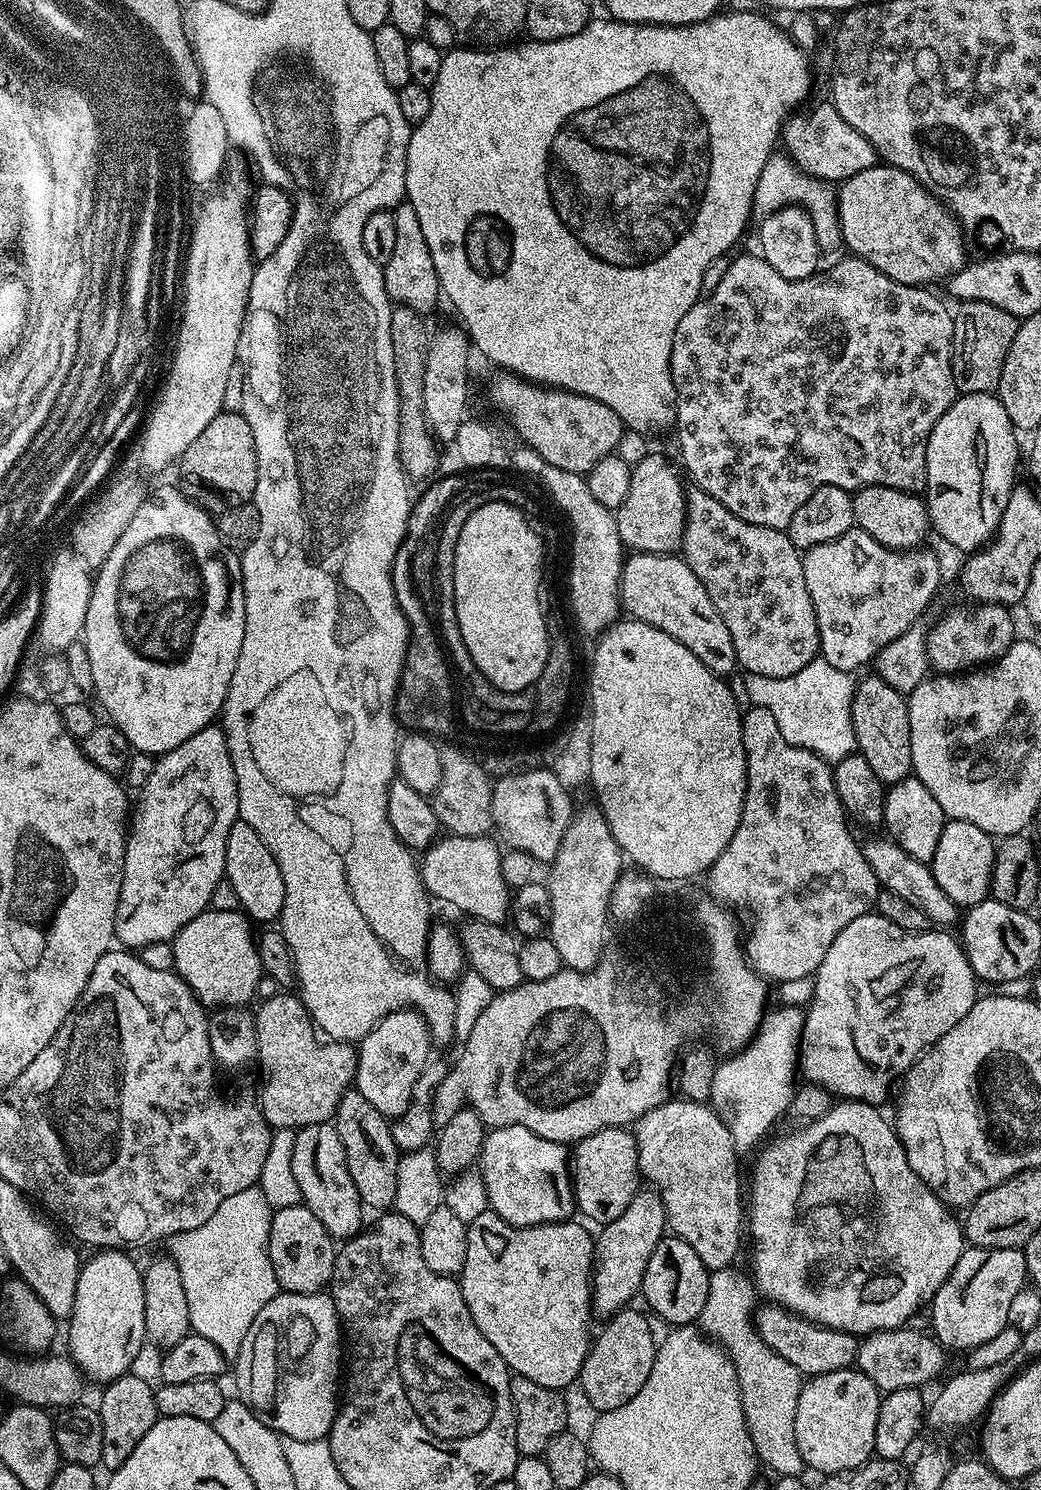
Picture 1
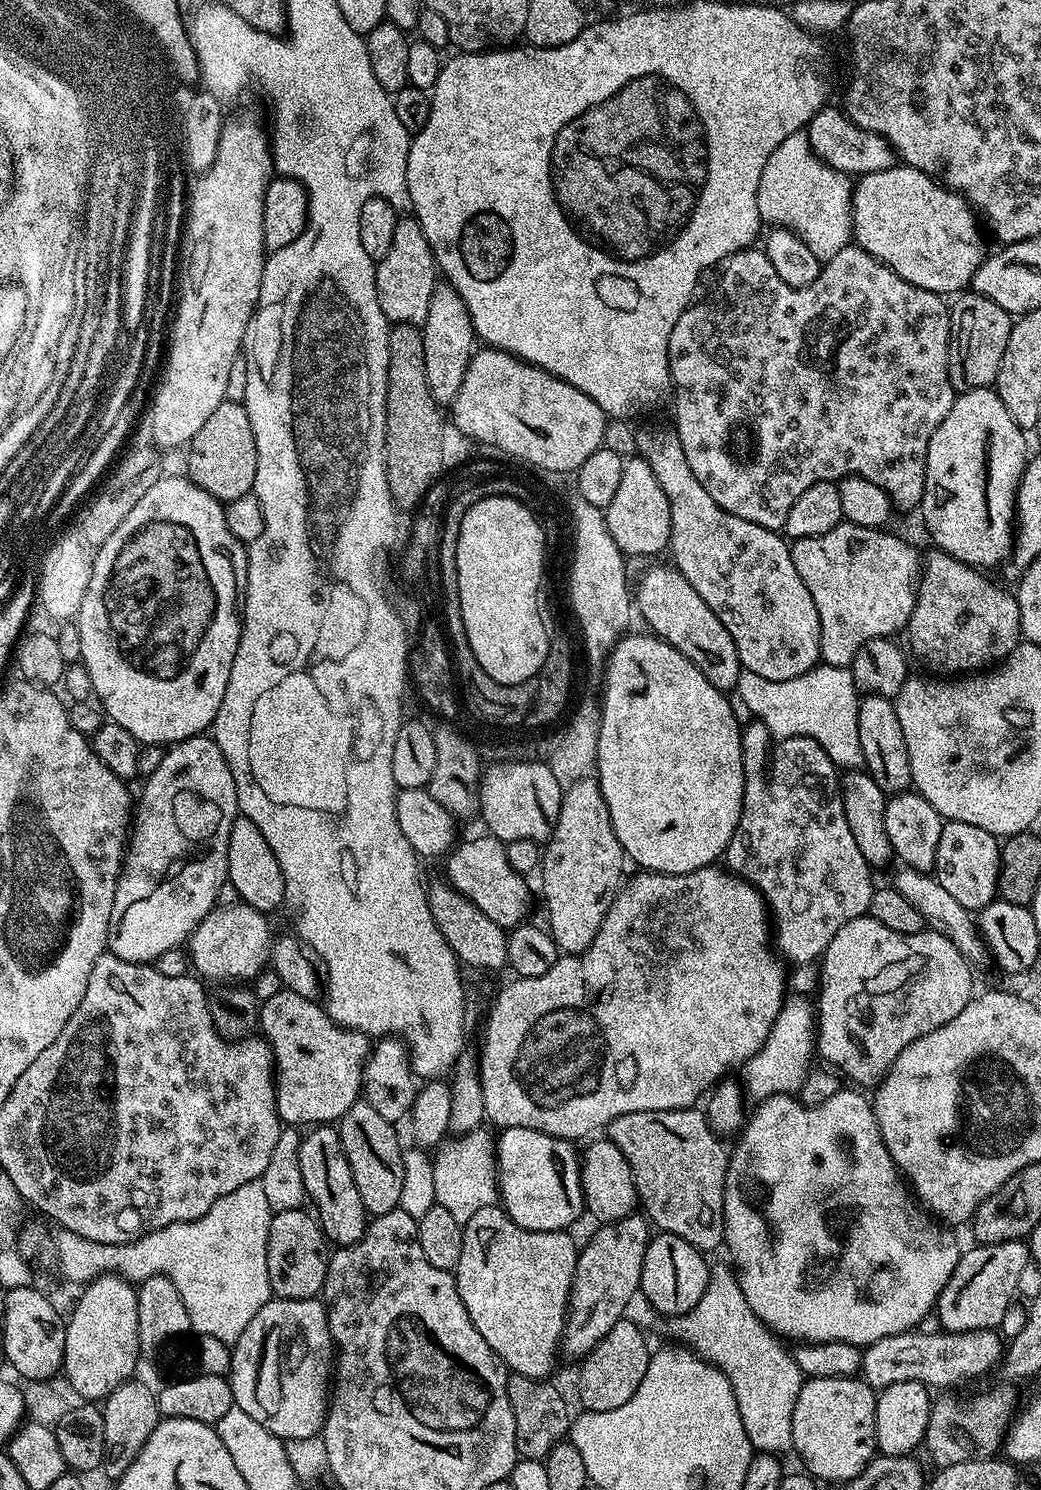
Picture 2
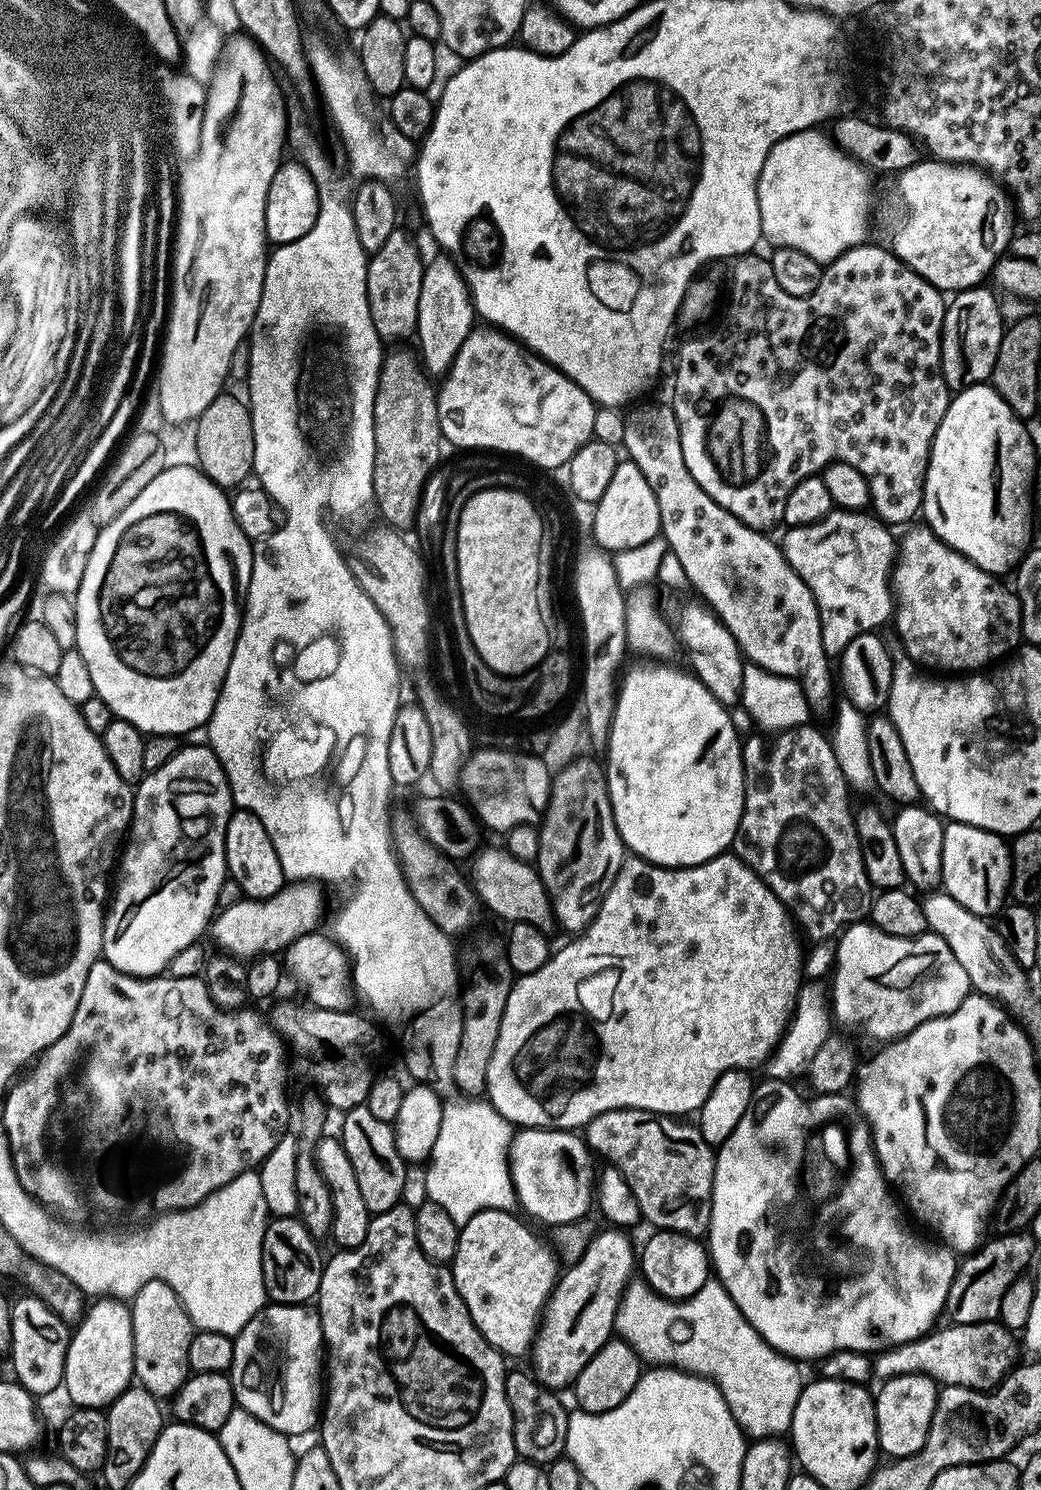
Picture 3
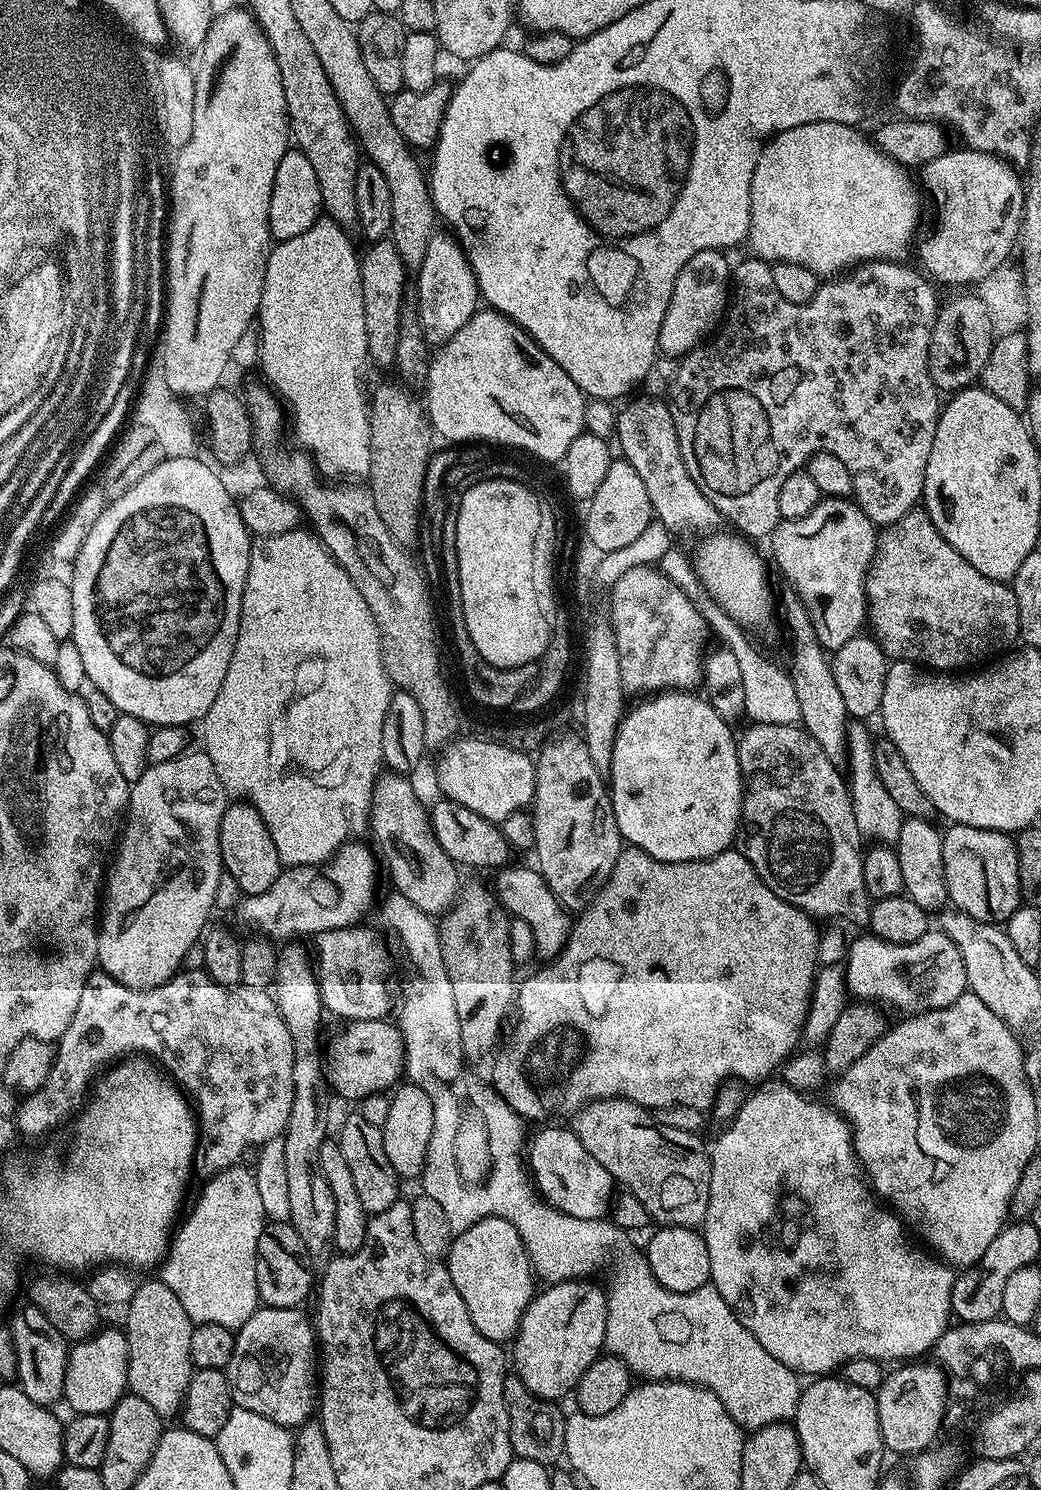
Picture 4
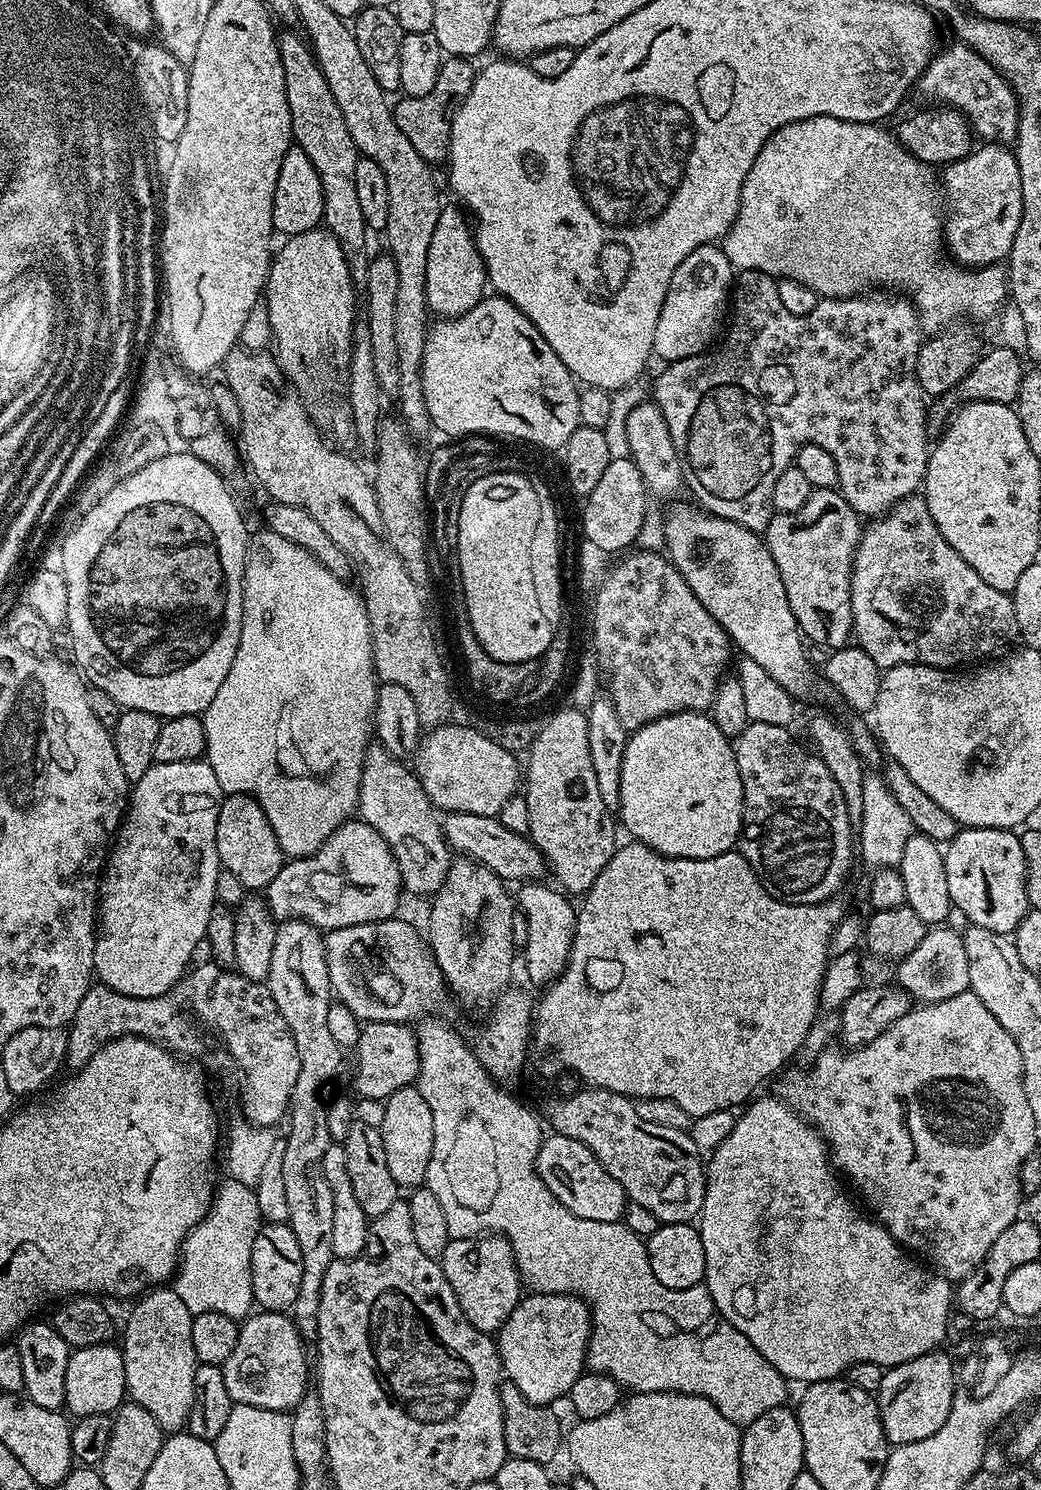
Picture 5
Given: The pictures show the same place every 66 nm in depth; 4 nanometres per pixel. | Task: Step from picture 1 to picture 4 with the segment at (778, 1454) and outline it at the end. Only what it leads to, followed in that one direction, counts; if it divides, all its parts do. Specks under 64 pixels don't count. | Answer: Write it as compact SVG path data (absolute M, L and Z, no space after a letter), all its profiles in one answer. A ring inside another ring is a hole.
M628 1248L616 1260L616 1269L612 1272L612 1281L606 1284L608 1309L606 1310L605 1349L617 1356L628 1367L633 1377L644 1382L654 1380L677 1380L687 1384L697 1384L710 1390L722 1402L726 1414L734 1418L741 1429L755 1430L771 1424L791 1421L796 1414L802 1391L801 1377L792 1369L772 1357L762 1342L742 1326L734 1310L718 1294L711 1284L698 1286L698 1290L689 1292L671 1292L666 1290L654 1278L648 1265L647 1255L643 1251L635 1252Z

